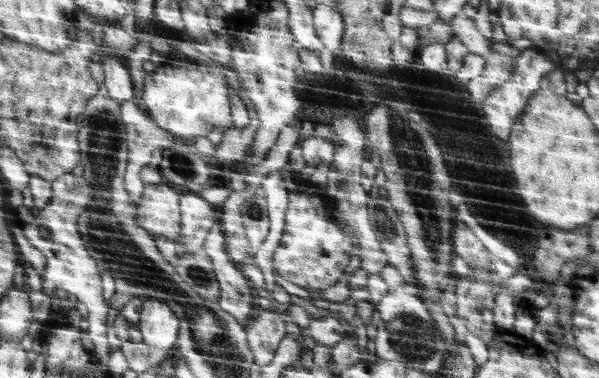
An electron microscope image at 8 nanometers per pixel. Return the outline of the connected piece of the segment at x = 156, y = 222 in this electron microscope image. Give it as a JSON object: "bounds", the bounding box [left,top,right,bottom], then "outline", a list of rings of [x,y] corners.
{"bounds":[139,185,181,241],"outline":[[[151,185],[145,190],[143,199],[139,201],[139,221],[145,229],[155,235],[167,235],[179,241],[181,235],[181,193],[169,185]]]}

